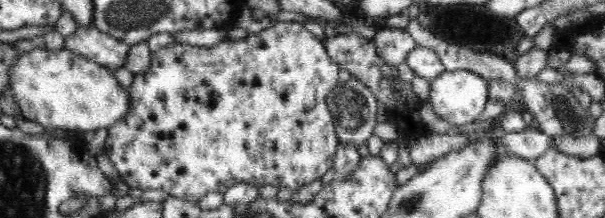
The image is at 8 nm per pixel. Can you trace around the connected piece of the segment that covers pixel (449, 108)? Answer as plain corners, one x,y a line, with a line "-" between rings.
446,70
439,77
430,81
428,98
437,116
458,127
467,124
467,122
477,121
479,114
485,110
485,104
489,100
490,88
488,79
473,71

